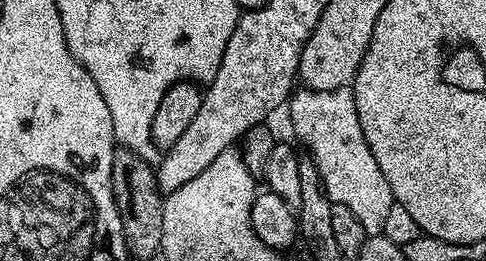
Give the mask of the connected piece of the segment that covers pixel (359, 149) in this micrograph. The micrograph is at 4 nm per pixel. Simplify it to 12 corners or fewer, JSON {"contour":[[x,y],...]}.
{"contour":[[299,89],[291,127],[368,236],[397,204],[354,90]]}

